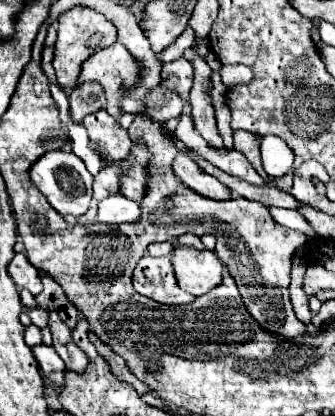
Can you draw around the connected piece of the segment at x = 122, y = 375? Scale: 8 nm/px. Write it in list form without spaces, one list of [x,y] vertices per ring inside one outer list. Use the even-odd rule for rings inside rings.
[[[89,331],[89,341],[95,345],[97,353],[103,355],[103,359],[107,359],[107,363],[109,363],[109,367],[111,367],[111,373],[113,373],[119,381],[127,381],[129,385],[133,385],[135,391],[137,391],[139,395],[145,395],[145,393],[151,391],[143,381],[139,381],[139,379],[137,379],[137,377],[127,369],[125,361],[123,361],[121,357],[117,357],[117,353],[115,353],[109,345],[105,345],[105,343],[103,343],[103,341],[93,333],[93,331]]]

